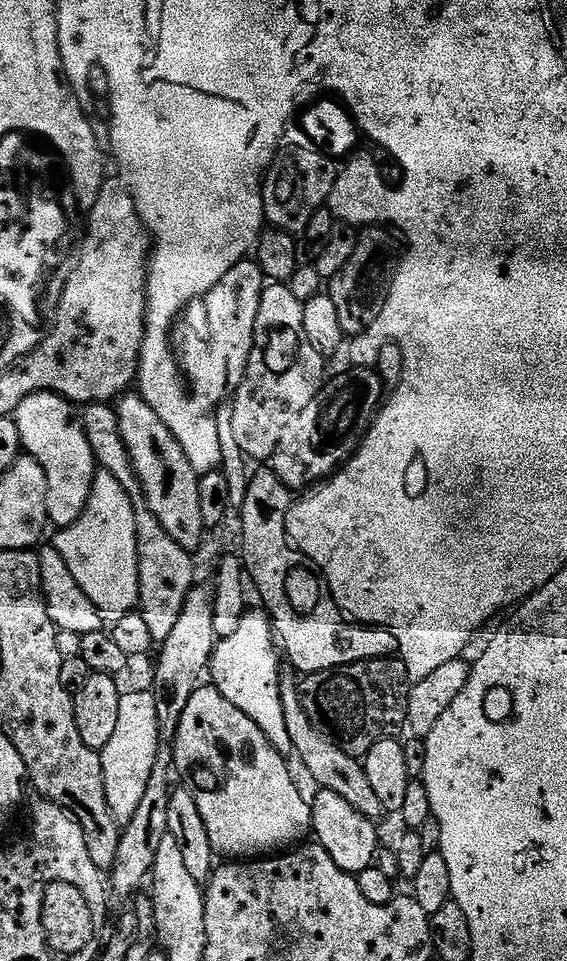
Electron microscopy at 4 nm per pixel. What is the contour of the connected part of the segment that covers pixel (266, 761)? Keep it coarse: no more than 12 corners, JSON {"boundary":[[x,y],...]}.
{"boundary":[[215,686],[175,771],[213,853],[252,862],[313,831],[266,734]]}

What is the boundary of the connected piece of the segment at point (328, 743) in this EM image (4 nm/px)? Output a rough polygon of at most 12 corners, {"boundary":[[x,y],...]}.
{"boundary":[[281,671],[292,750],[323,791],[385,815],[363,763],[315,728],[295,671]]}

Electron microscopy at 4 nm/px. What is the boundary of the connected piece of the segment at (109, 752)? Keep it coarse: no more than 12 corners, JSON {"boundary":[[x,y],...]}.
{"boundary":[[151,691],[120,697],[100,752],[117,824],[134,818],[158,758]]}

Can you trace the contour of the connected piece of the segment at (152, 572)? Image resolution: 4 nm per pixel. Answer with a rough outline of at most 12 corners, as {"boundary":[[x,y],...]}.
{"boundary":[[115,407],[78,419],[134,506],[140,602],[156,642],[194,589],[188,551],[148,509]]}

